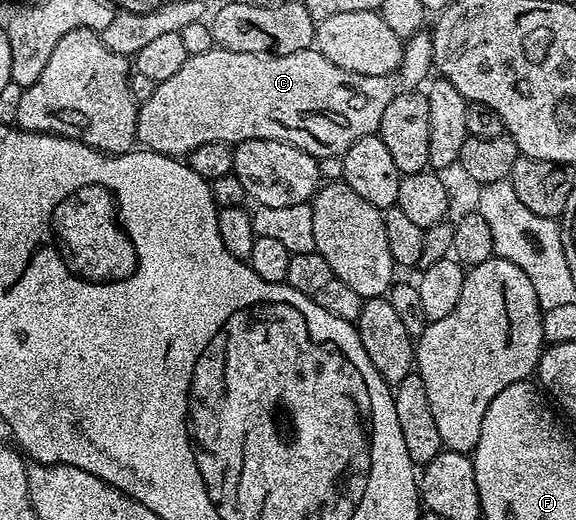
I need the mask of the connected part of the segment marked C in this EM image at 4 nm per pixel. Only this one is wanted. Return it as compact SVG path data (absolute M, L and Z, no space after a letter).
M428 32L415 34L413 38L404 42L404 55L400 61L400 67L394 73L386 76L362 76L358 72L338 68L338 64L326 60L326 56L322 56L320 51L315 48L294 52L293 54L251 54L250 52L230 52L229 50L214 48L205 54L191 55L186 60L186 64L182 64L182 68L178 68L178 72L174 72L174 76L170 76L170 80L162 80L156 84L154 96L150 96L150 100L139 103L136 111L136 140L145 150L153 150L159 154L171 154L173 156L187 156L194 148L211 142L231 142L235 144L255 138L261 138L262 140L277 138L286 144L294 144L294 148L302 148L302 152L312 155L317 160L336 155L342 156L350 148L350 144L354 144L354 140L362 140L362 136L379 131L382 112L386 112L387 106L390 104L390 100L394 100L394 96L398 96L407 90L423 87L429 81L433 70L432 35Z

